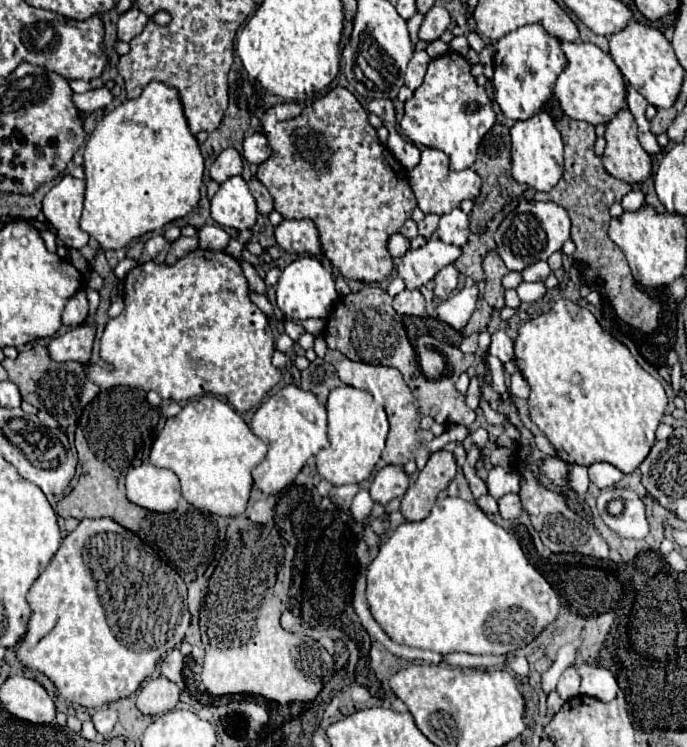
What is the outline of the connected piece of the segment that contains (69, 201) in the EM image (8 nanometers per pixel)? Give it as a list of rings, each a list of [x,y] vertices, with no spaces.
[[[70,174],[62,176],[60,182],[44,196],[42,212],[48,222],[56,228],[58,238],[70,248],[82,248],[90,236],[80,228],[82,204],[84,204],[84,180]]]

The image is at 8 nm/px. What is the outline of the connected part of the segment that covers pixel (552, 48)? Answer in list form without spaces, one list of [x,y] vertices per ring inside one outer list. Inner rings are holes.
[[[526,24],[496,42],[494,56],[494,98],[506,118],[528,120],[538,114],[544,102],[552,96],[554,82],[558,74],[566,68],[566,56],[562,54],[558,38],[548,34],[544,26]]]

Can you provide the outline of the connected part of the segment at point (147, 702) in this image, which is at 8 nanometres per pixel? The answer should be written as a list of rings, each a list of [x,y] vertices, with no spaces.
[[[158,676],[146,682],[146,686],[136,698],[136,706],[142,714],[150,714],[150,716],[164,714],[176,708],[178,696],[180,696],[180,688],[168,678]]]

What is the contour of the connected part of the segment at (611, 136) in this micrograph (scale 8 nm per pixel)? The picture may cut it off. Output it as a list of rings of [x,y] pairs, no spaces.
[[[630,110],[618,112],[606,128],[604,168],[626,184],[642,184],[650,178],[652,162],[636,138],[636,124]]]

